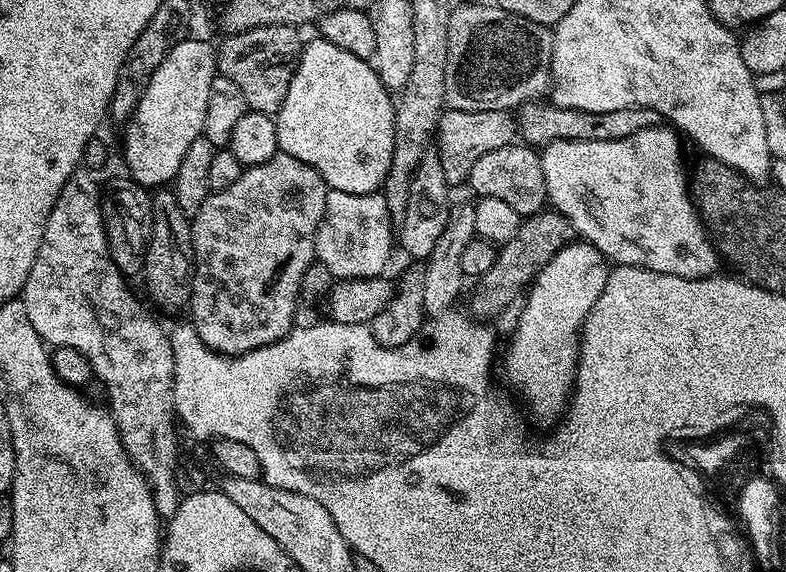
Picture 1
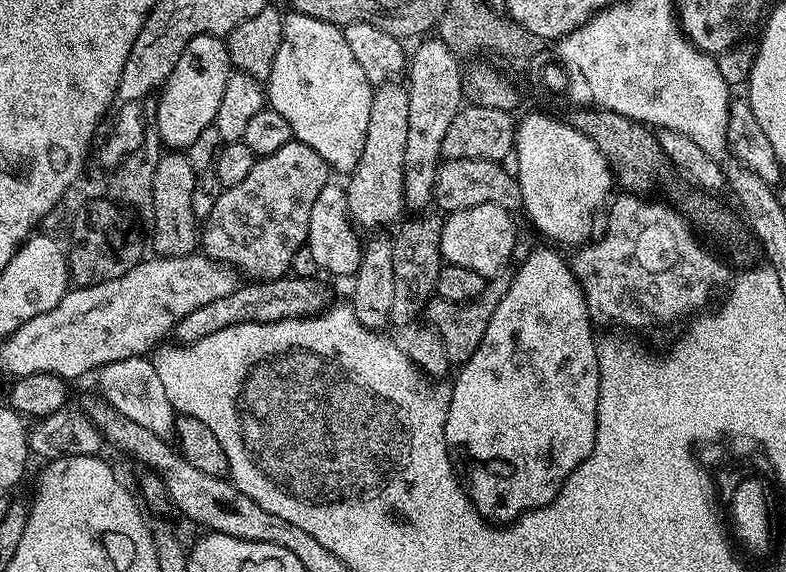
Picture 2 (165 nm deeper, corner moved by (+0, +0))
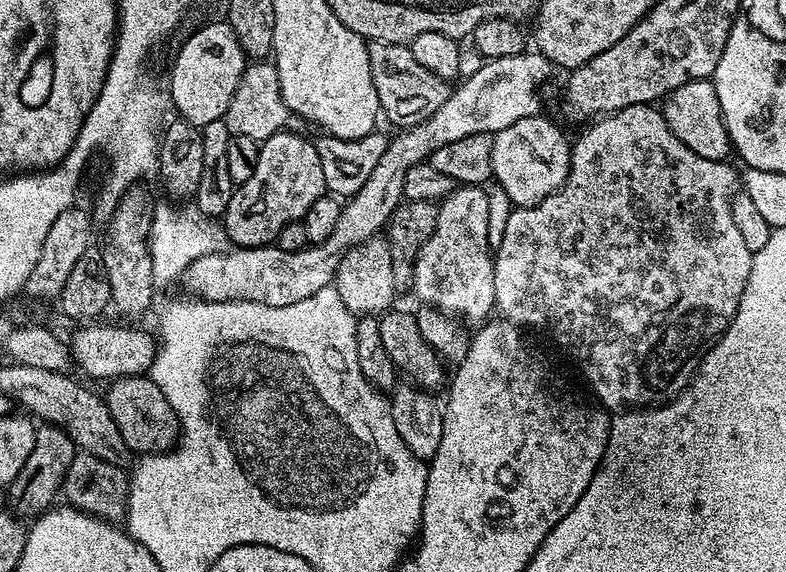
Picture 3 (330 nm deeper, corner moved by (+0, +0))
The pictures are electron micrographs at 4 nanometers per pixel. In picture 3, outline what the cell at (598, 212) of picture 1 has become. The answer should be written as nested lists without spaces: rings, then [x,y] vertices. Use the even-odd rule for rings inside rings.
[[[544,114],[522,118],[514,122],[514,126],[506,126],[506,130],[492,136],[492,174],[495,183],[500,183],[501,190],[513,200],[511,203],[518,208],[534,206],[550,194],[557,192],[566,182],[571,157],[570,140],[567,140],[563,130],[558,125],[551,124]]]

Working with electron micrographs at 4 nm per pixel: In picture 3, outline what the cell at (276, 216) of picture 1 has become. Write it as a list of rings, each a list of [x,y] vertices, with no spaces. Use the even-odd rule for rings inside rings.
[[[285,130],[262,141],[254,174],[233,191],[230,206],[226,206],[222,217],[225,237],[235,247],[271,245],[282,226],[303,221],[310,206],[325,195],[322,158],[315,143],[308,139],[307,135],[299,136]]]

